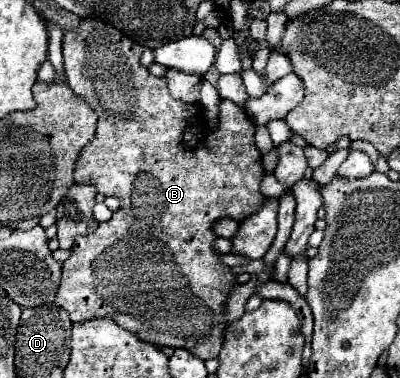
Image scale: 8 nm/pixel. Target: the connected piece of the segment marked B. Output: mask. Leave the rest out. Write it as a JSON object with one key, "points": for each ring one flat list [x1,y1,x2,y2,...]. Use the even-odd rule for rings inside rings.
{"points":[[83,20,79,30,75,30,73,34,65,34,63,36,63,60,65,60,65,74,67,74,67,82,73,90,73,94,77,94,81,100,85,100,87,106,91,106,97,114,97,132,93,136,93,140,89,142,89,146,85,146,81,150,81,158,77,160,75,164,75,182,85,182,85,184,91,184,97,188,99,194,103,196,115,196,121,200,121,208,113,214,111,220,107,222,101,222,99,228,93,232,93,234,87,234,87,236,77,236,75,238,75,244,73,244,73,254,69,260,63,262,63,276,61,276,61,284,59,284,59,290,57,290,57,298,55,302,59,302,61,308,65,308,69,312,69,318,73,324,83,324,87,320,93,320,93,318,113,318,121,328,137,334,141,340,145,342,151,342,151,344,157,344,157,346,171,346,171,348,187,348,193,356,201,358,201,360,207,360,207,358,217,358,221,346,223,346,223,330,225,330,225,304,227,304,227,298,229,294,239,286,237,284,237,274,231,272,229,266,225,266,221,262,221,254,217,250,213,250,213,242,217,240,217,234,213,232,213,224,221,218,231,218,231,220,237,220,241,222,243,218,251,216,253,212,257,212,263,204,263,196,259,192,259,184,261,184,261,178,265,176,265,170,263,170,263,164,261,164,261,152,257,150,255,146,255,124,249,120,249,116,245,114,243,108,239,108,237,104,233,104,231,100,221,100,219,102,219,122,217,126,207,126,205,122,205,114,203,114,203,106,193,102,193,104,187,104,187,102,181,102,181,100,175,100,167,88,167,80,165,78,159,78,159,76,153,76,143,64,141,64,141,52,143,52,143,46,129,40,127,36,123,36,121,32,117,32,113,26,105,26,97,20],[193,124,199,124,199,130,201,130,201,140,191,146,191,148,185,148,185,142,183,142,183,136,185,132,193,126],[175,318,179,320,197,320,195,324,183,328,183,332,175,332]]}

